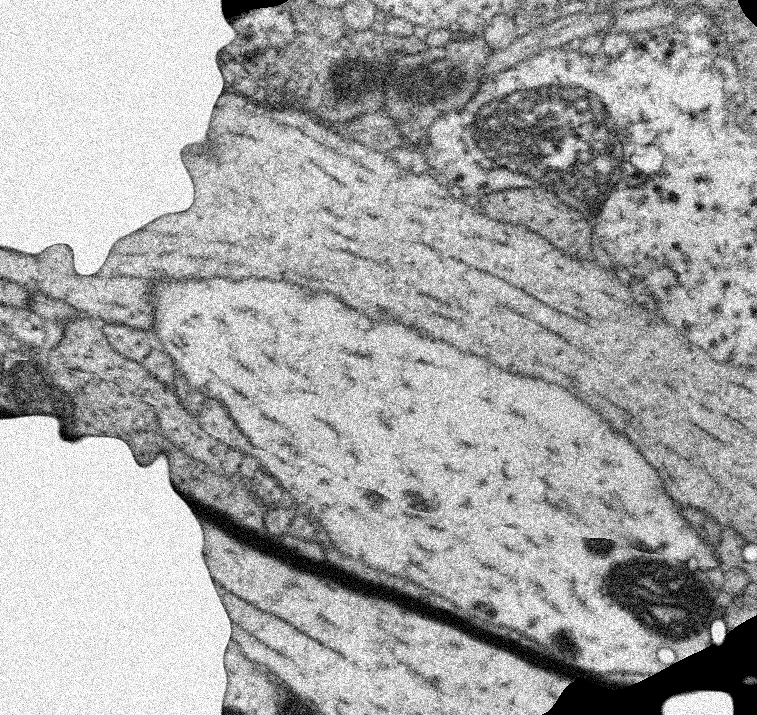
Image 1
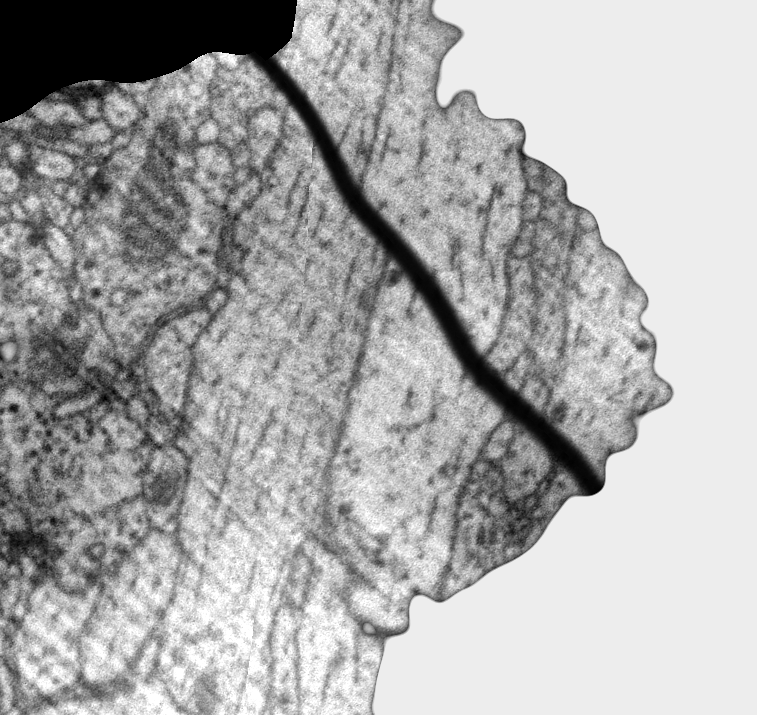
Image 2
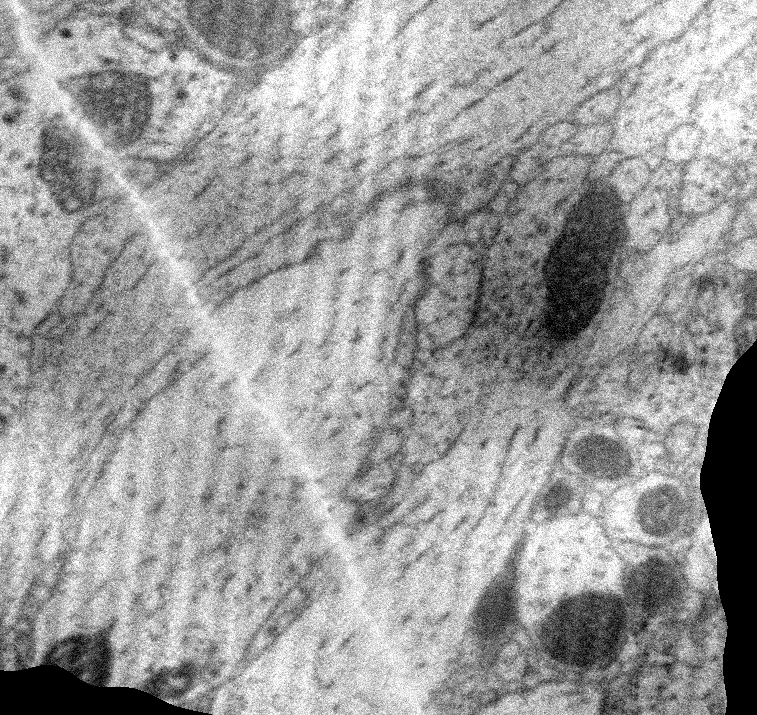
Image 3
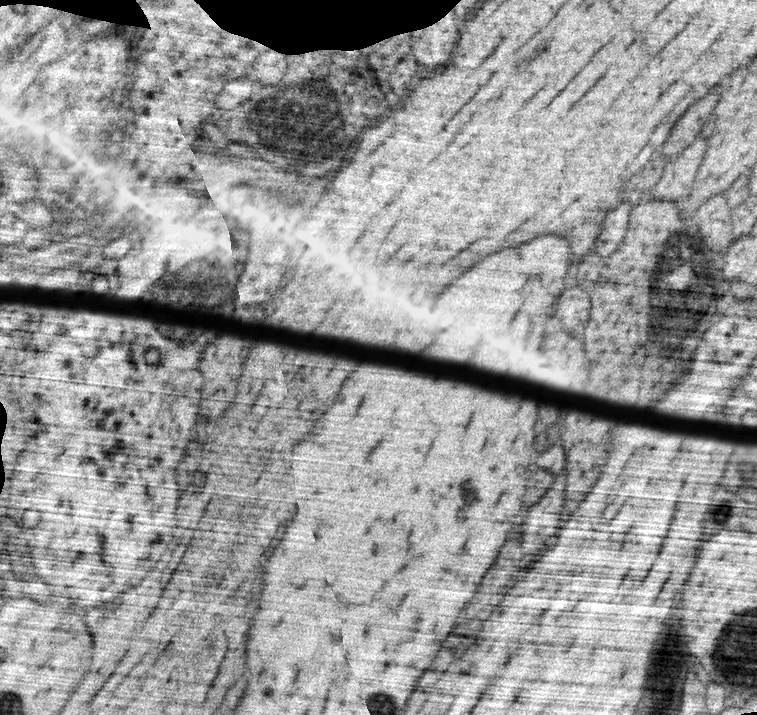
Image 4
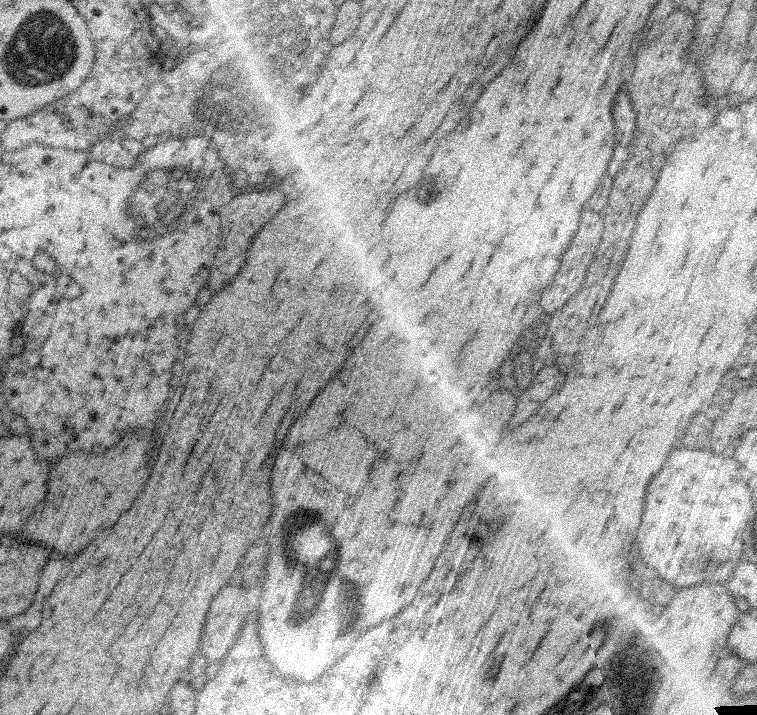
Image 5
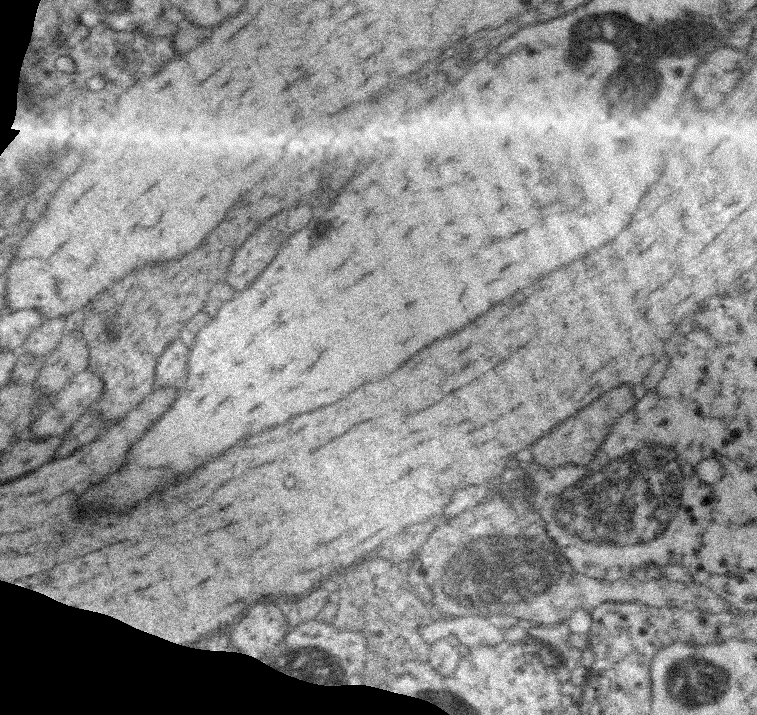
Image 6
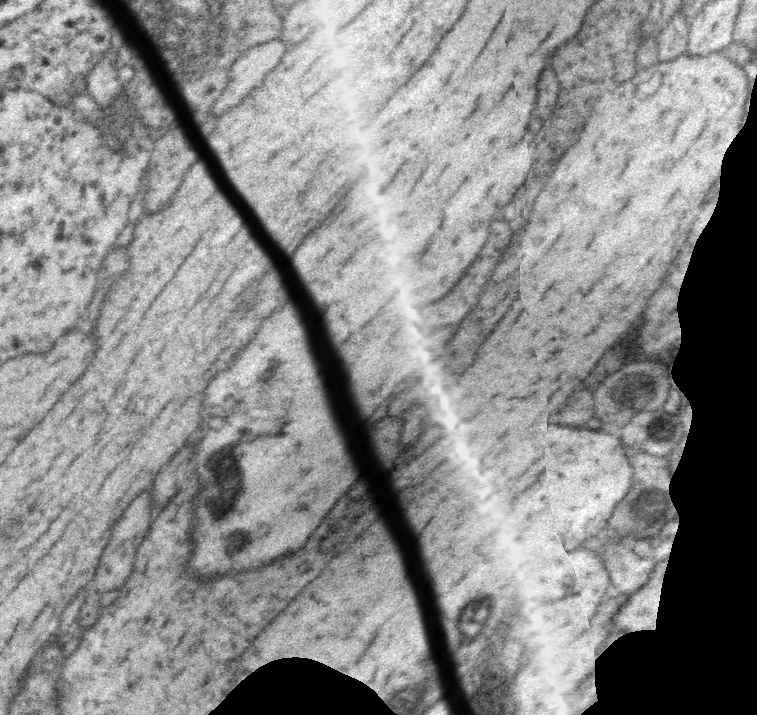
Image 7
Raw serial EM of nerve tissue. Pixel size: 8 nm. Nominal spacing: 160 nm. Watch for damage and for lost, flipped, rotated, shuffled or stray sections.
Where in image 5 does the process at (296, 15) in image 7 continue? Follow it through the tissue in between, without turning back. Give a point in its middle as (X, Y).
(347, 18)

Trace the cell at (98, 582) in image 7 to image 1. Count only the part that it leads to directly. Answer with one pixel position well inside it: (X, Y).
(734, 554)

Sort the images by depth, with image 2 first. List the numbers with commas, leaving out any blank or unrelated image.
2, 7, 5, 6, 1, 4, 3

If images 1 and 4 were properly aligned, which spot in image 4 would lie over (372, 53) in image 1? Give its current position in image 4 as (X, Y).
(278, 100)

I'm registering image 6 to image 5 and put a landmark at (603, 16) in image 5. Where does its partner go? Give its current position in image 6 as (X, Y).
(142, 464)

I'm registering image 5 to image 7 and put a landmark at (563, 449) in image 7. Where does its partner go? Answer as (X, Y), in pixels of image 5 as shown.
(693, 466)

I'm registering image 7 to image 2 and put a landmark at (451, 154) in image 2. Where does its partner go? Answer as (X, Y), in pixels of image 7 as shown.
(497, 89)

